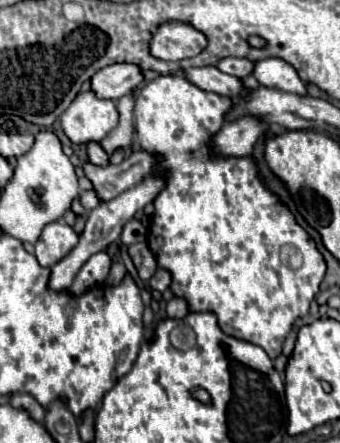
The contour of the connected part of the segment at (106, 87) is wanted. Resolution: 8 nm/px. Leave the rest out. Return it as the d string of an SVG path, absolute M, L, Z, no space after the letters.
M128 62L110 64L92 76L92 90L96 92L98 98L118 100L126 94L136 92L142 80L144 76L140 66L128 64Z

